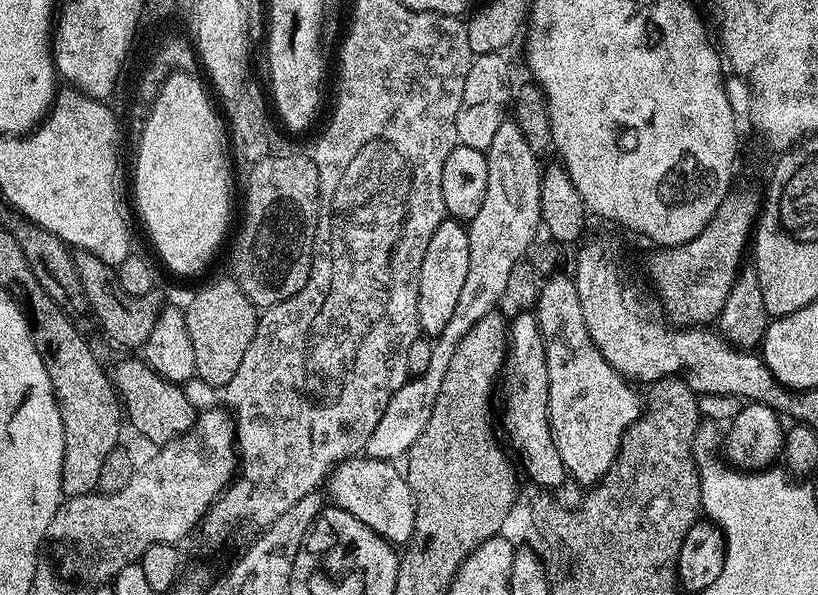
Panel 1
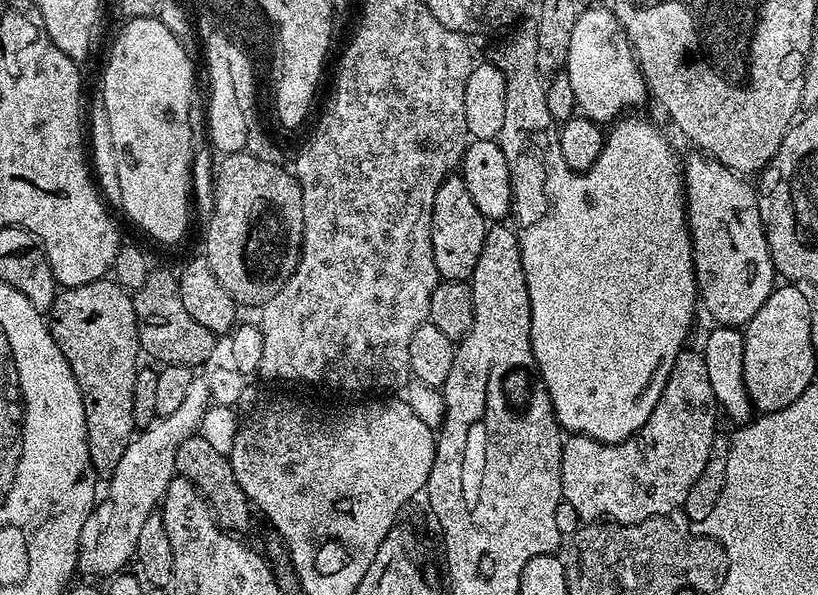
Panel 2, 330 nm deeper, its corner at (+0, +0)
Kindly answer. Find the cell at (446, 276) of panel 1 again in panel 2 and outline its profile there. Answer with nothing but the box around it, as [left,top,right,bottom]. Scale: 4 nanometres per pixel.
[432,175,489,281]

